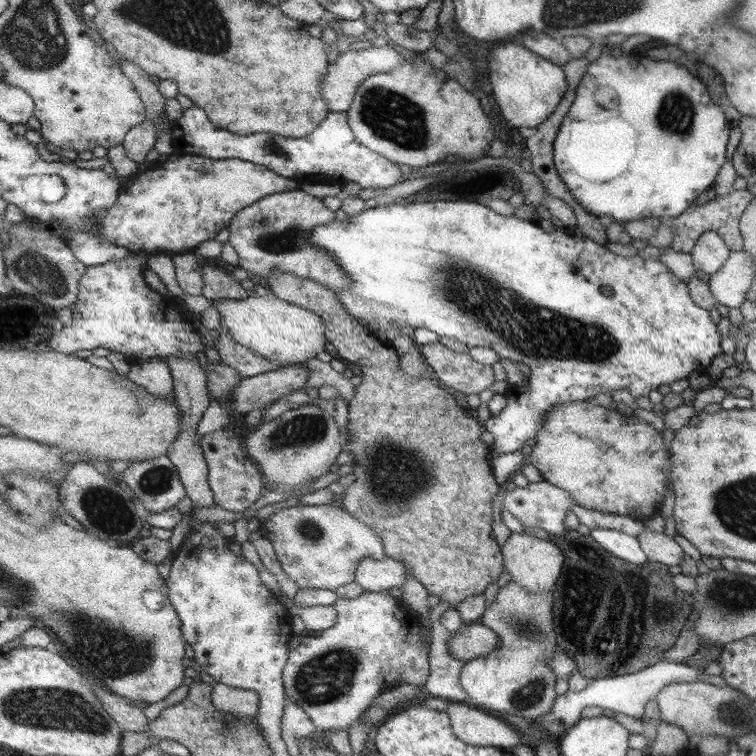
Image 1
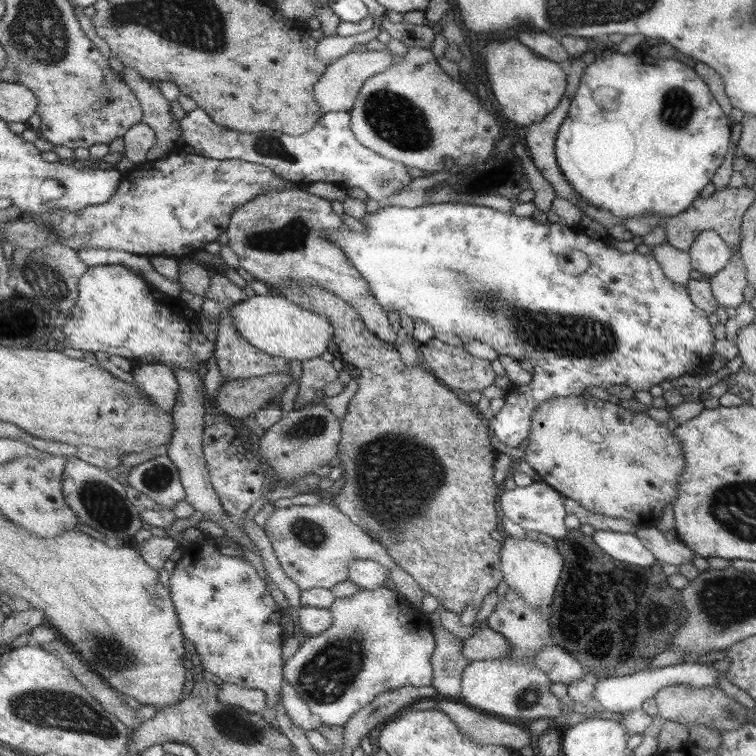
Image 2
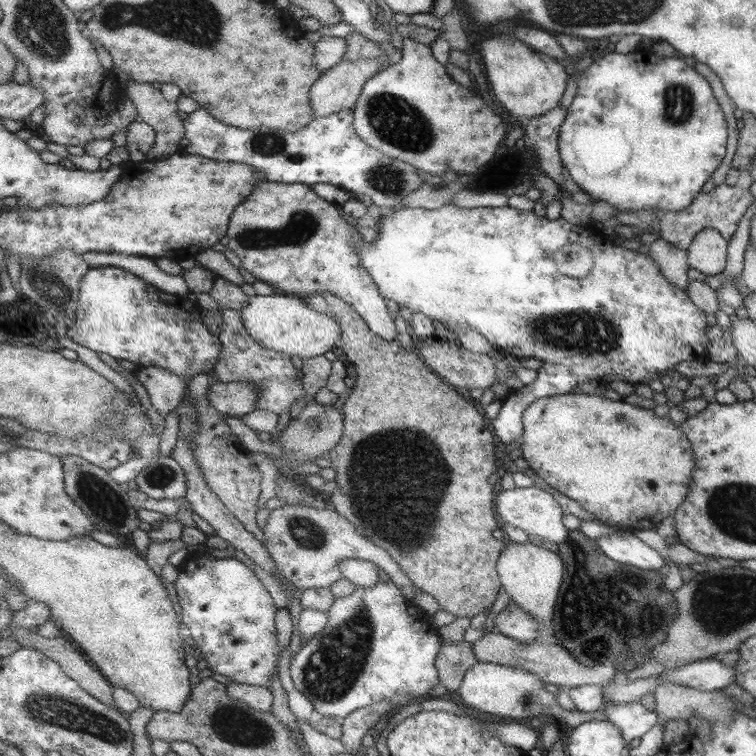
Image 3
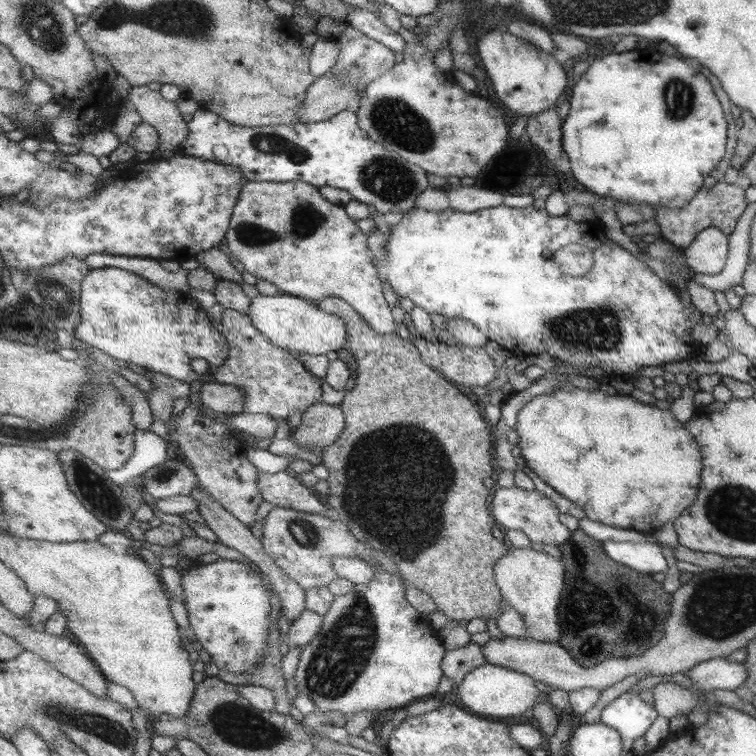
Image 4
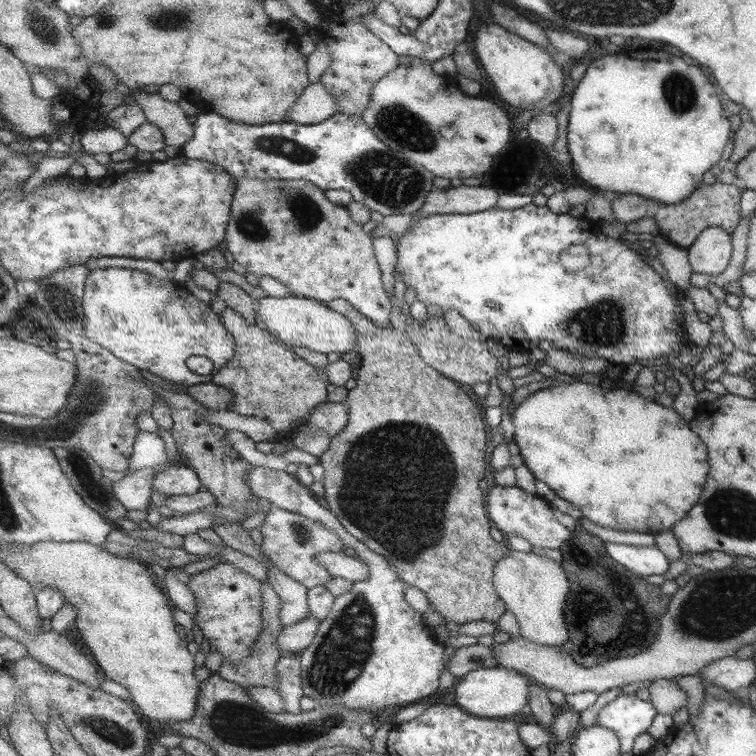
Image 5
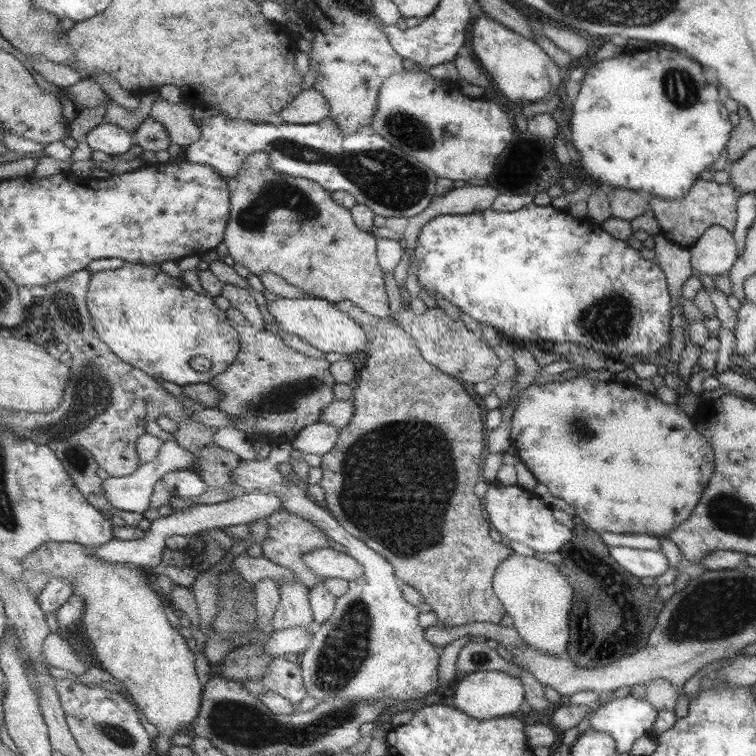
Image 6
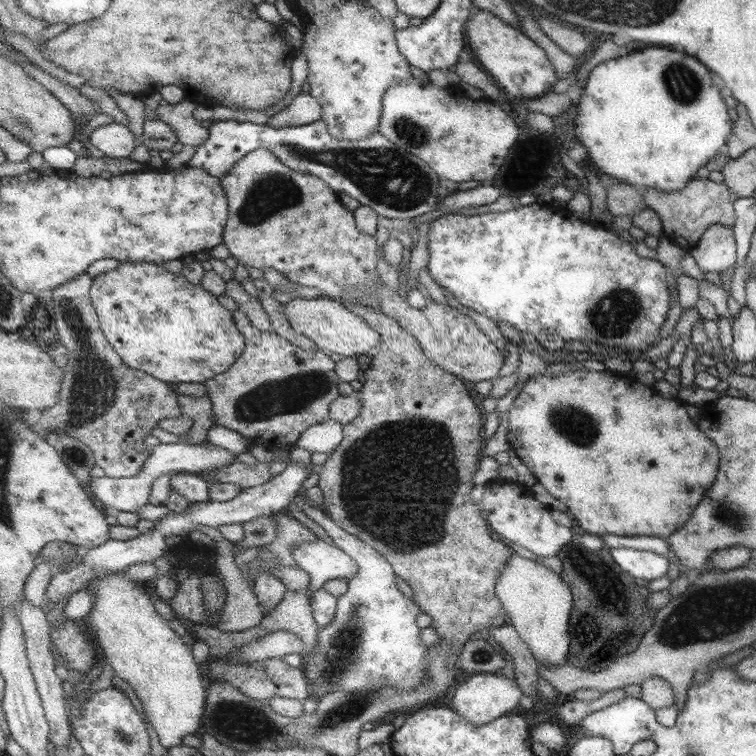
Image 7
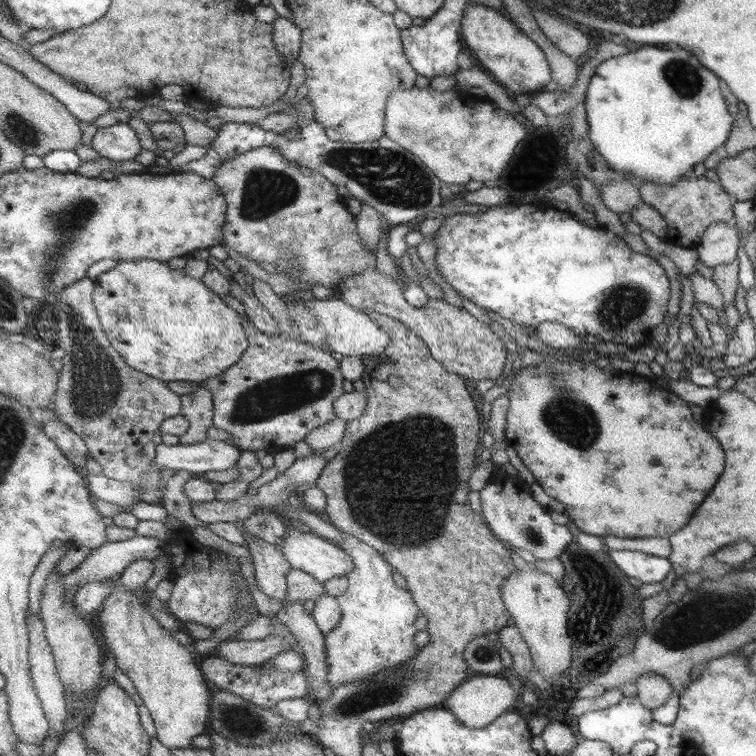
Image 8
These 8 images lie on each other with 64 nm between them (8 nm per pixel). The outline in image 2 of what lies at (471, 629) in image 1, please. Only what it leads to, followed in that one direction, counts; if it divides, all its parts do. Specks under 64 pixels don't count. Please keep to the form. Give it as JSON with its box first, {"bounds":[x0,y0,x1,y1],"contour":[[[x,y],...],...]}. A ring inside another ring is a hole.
{"bounds":[461,626,509,660],"contour":[[[478,626],[477,630],[465,640],[461,640],[461,653],[468,660],[492,660],[509,657],[509,642],[488,626]]]}

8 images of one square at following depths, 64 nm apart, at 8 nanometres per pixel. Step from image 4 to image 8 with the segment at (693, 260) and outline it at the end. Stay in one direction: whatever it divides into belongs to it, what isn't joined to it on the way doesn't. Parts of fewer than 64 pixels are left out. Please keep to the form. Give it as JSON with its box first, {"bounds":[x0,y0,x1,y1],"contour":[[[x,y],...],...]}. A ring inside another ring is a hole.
{"bounds":[697,223,741,268],"contour":[[[712,223],[704,232],[697,246],[697,258],[708,268],[717,268],[721,264],[731,264],[738,256],[741,246],[739,233],[733,223]]]}

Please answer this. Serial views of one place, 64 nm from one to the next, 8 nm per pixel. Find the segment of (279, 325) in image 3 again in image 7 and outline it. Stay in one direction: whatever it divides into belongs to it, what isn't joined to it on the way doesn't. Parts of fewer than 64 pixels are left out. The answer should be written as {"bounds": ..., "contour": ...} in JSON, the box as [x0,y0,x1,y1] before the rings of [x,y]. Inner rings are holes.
{"bounds":[282,296,380,357],"contour":[[[322,296],[310,300],[296,297],[290,302],[282,304],[282,307],[284,307],[284,315],[286,315],[288,325],[307,337],[318,350],[328,354],[356,357],[372,353],[377,346],[380,346],[380,335],[368,327],[364,319],[348,311],[343,302],[332,301],[332,299],[325,299]]]}

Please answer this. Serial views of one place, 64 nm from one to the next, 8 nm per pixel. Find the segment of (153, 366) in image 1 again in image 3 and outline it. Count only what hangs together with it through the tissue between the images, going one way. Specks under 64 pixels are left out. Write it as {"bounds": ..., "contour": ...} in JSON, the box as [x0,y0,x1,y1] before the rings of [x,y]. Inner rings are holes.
{"bounds":[133,367,186,416],"contour":[[[142,367],[133,373],[146,388],[151,403],[162,416],[174,411],[183,399],[186,382],[164,368]]]}

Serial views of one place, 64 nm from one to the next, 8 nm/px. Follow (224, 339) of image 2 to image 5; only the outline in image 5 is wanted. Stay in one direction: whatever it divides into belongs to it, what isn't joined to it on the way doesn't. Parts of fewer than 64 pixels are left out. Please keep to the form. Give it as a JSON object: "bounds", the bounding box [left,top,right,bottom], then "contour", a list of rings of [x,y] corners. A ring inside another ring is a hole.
{"bounds":[211,308,329,438],"contour":[[[226,308],[221,316],[224,327],[236,340],[236,352],[228,364],[213,375],[211,383],[235,394],[232,411],[265,418],[277,430],[277,434],[287,431],[284,436],[292,438],[298,427],[307,422],[315,406],[329,402],[327,372],[316,370],[307,359],[282,346],[271,333],[262,326],[249,323],[238,311]]]}

